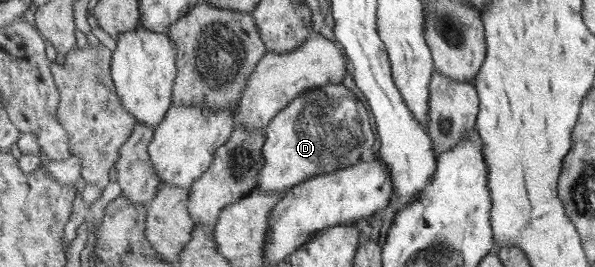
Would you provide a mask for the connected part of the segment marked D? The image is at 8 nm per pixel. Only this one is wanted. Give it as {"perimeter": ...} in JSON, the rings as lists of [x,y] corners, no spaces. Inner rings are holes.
{"perimeter":[[[327,84],[305,91],[282,109],[265,128],[267,141],[263,149],[266,165],[259,173],[259,187],[269,192],[286,193],[301,182],[318,176],[346,169],[361,162],[361,155],[373,145],[377,145],[377,121],[373,121],[373,111],[365,105],[357,93],[351,92],[343,84]]]}

